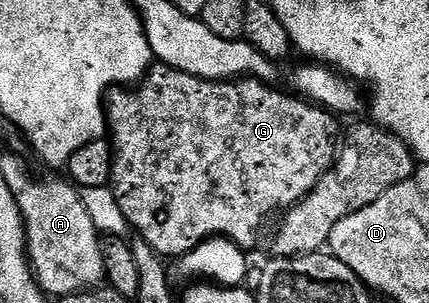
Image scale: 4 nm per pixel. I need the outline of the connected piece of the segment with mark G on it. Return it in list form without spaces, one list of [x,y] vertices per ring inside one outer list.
[[[159,63],[153,64],[152,68],[140,78],[138,84],[135,87],[116,87],[107,94],[106,97],[106,129],[110,134],[110,144],[112,147],[112,179],[111,179],[111,191],[114,195],[114,199],[118,199],[118,207],[122,207],[122,215],[126,215],[128,220],[128,228],[135,234],[137,238],[146,243],[150,243],[150,247],[154,247],[154,251],[159,253],[161,257],[165,259],[181,259],[187,256],[188,253],[194,251],[195,248],[199,247],[205,240],[213,237],[227,237],[233,241],[237,247],[245,251],[252,251],[252,248],[260,241],[260,232],[264,229],[264,224],[275,215],[276,212],[279,214],[281,211],[287,211],[292,208],[293,205],[298,204],[302,198],[312,192],[316,188],[318,179],[322,179],[322,175],[326,175],[326,171],[332,168],[332,165],[336,162],[336,155],[338,152],[338,142],[342,137],[342,128],[338,122],[337,114],[307,100],[301,99],[299,96],[293,95],[291,92],[283,93],[280,89],[272,89],[271,84],[257,81],[255,79],[240,79],[235,83],[232,81],[207,81],[206,79],[198,79],[194,75],[186,75],[182,71],[177,69],[171,69],[169,65],[161,65]]]

